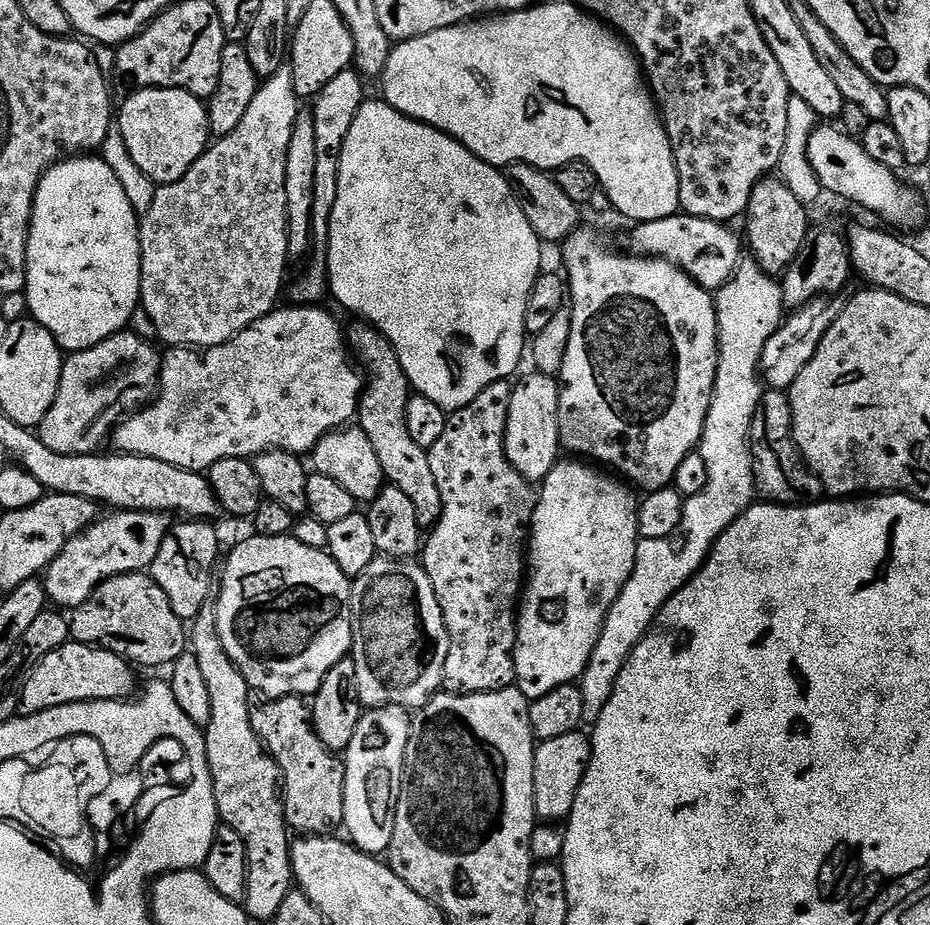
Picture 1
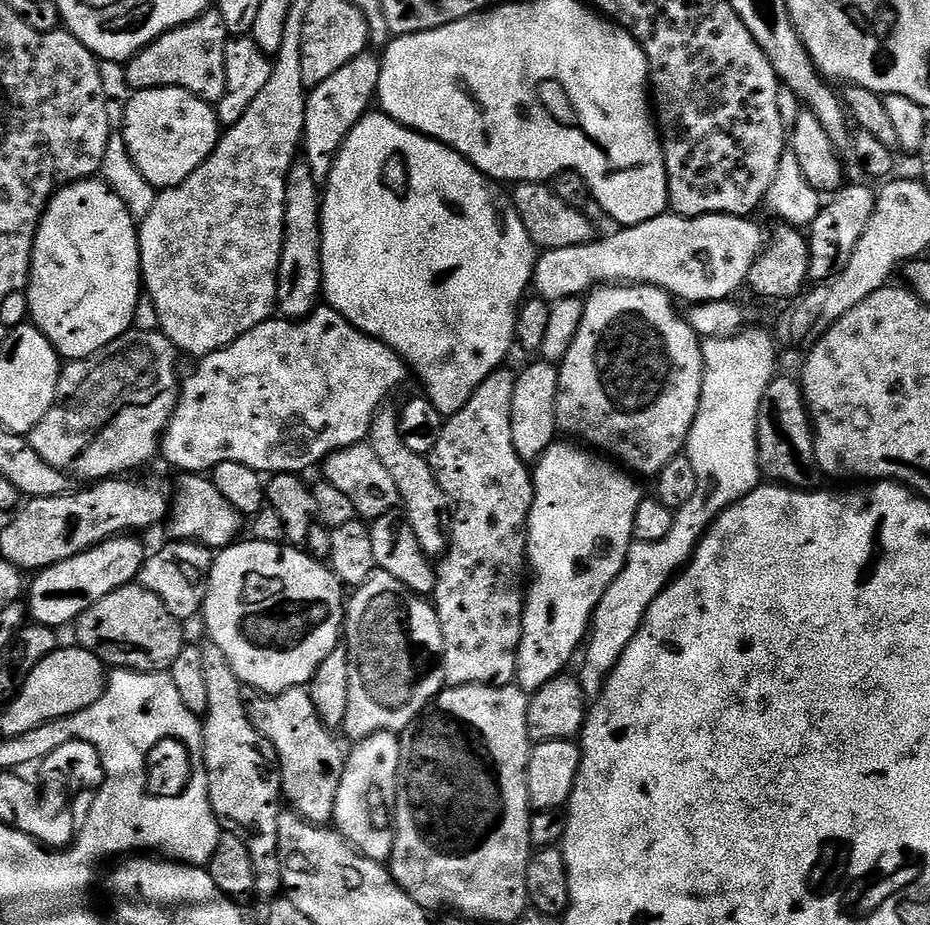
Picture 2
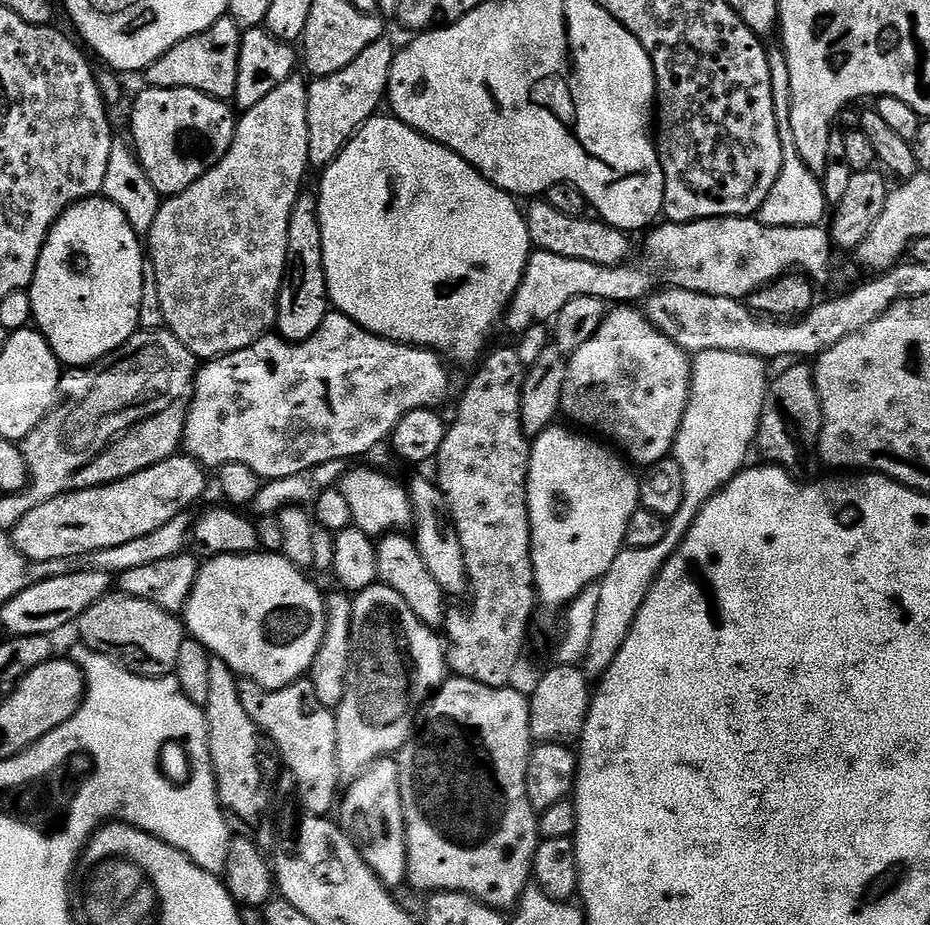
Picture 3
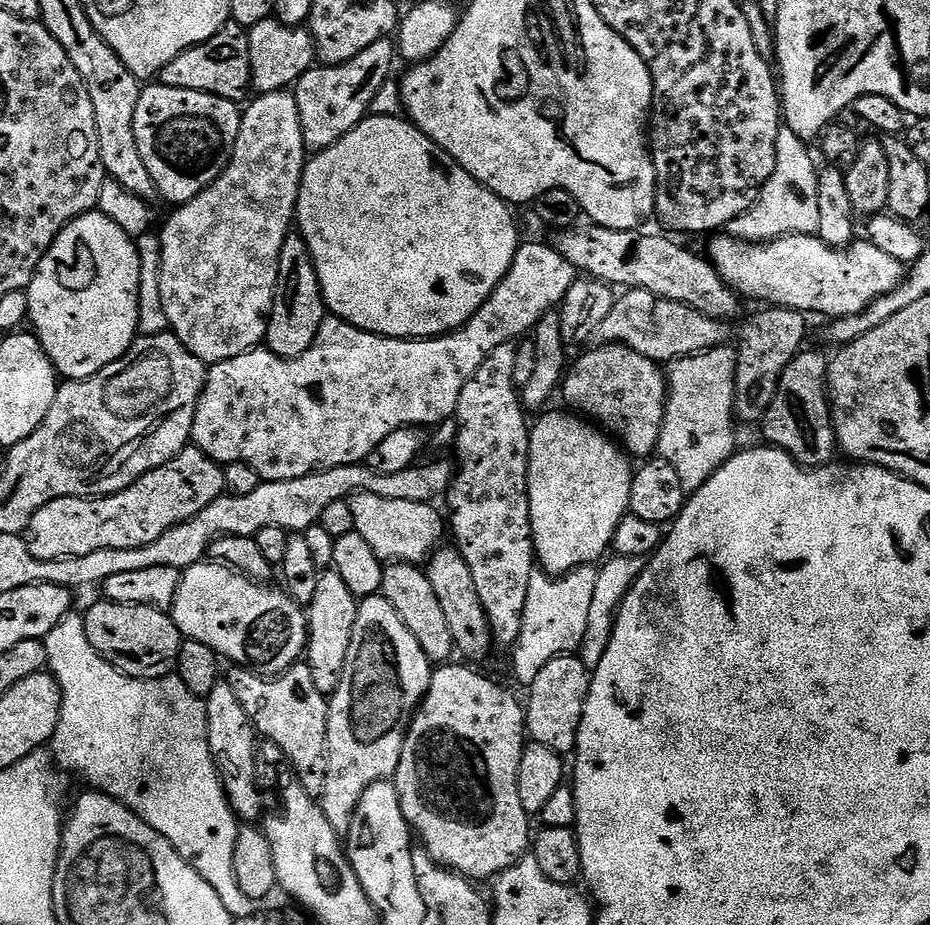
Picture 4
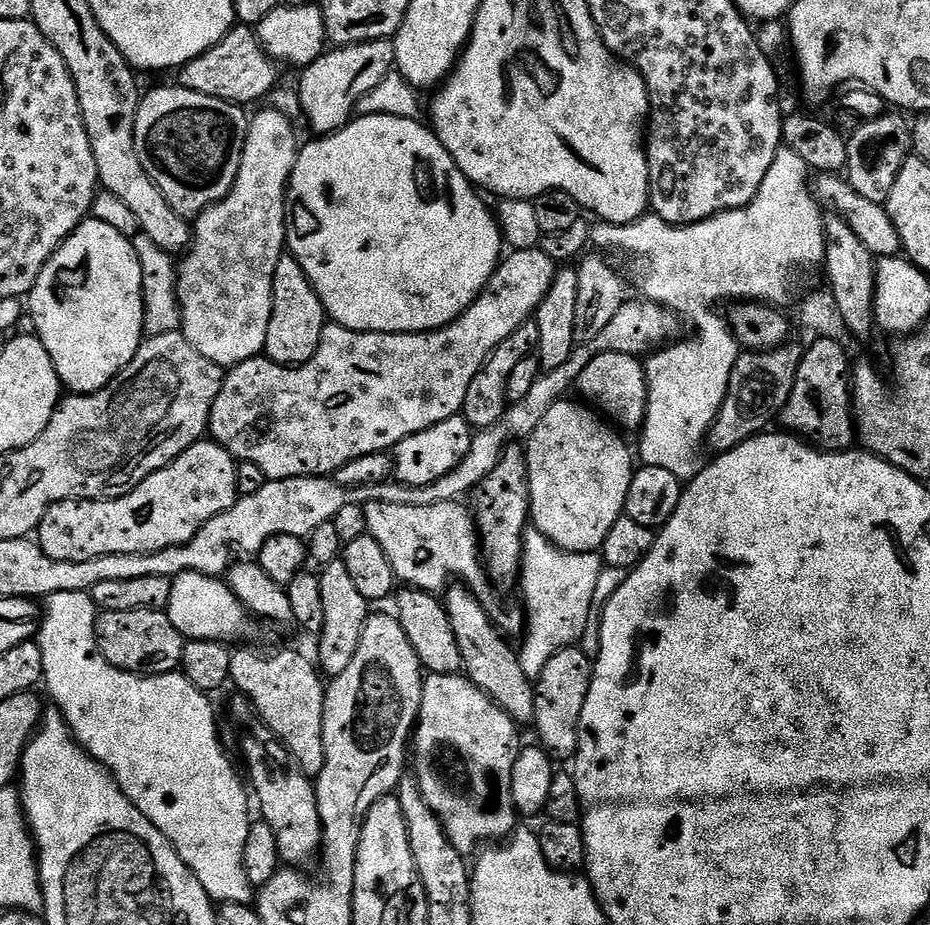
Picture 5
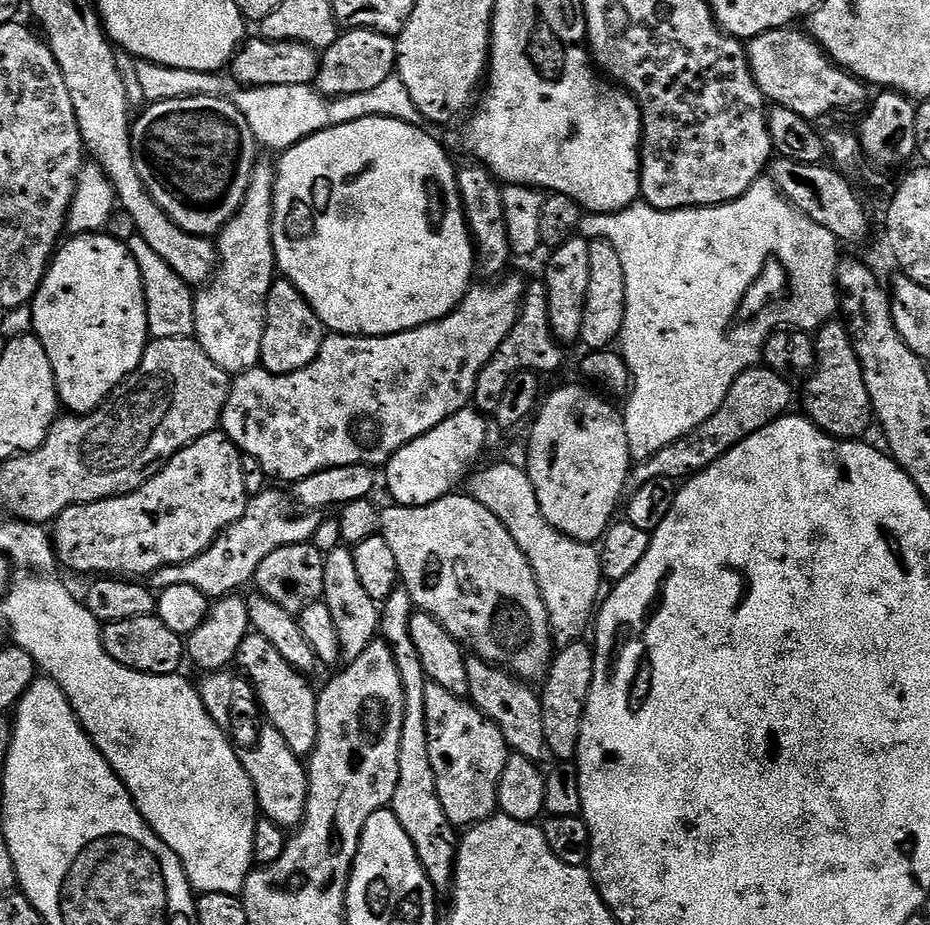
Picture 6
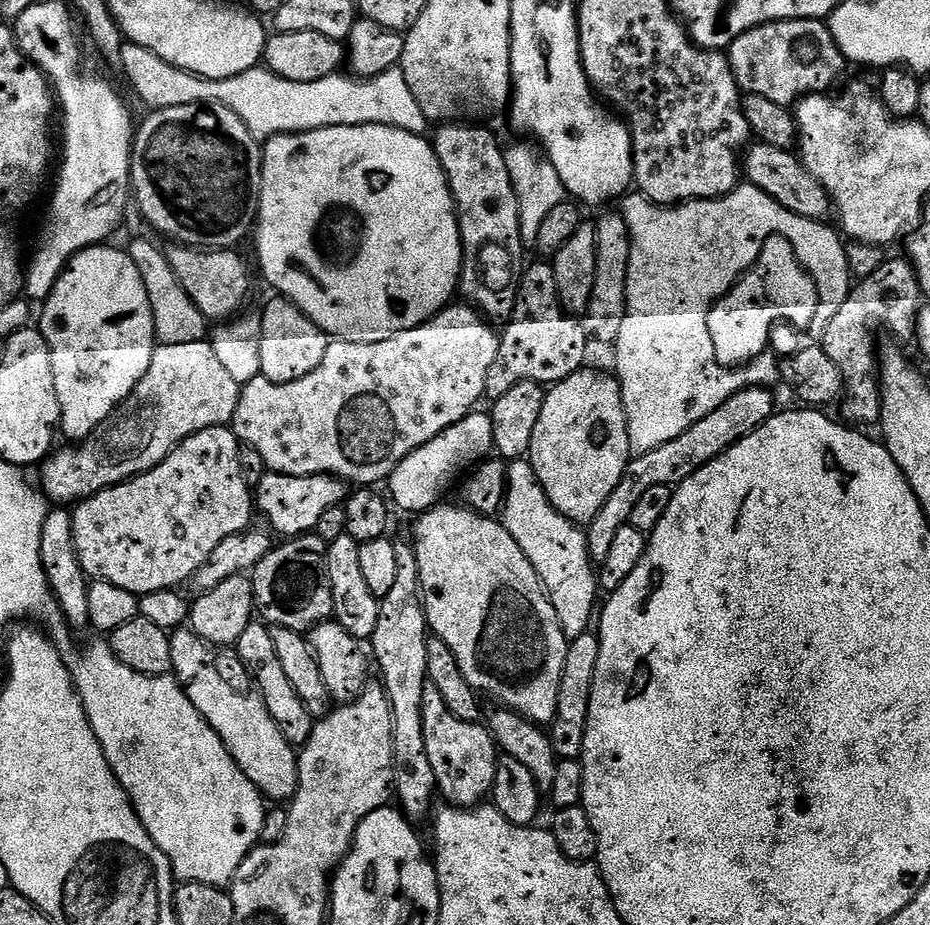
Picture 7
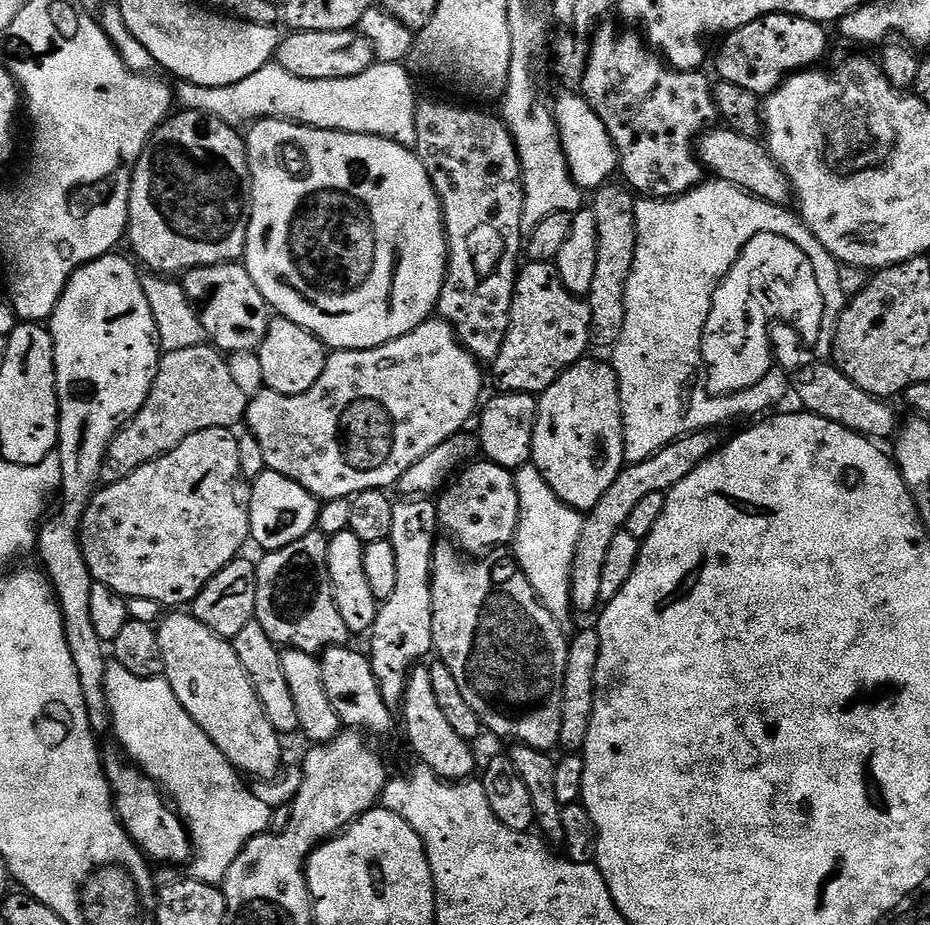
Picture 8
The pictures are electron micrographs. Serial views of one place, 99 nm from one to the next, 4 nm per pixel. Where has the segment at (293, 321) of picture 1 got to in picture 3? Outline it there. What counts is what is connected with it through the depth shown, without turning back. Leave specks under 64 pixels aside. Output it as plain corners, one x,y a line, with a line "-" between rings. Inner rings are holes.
332,310
322,322
322,326
318,326
315,334
300,344
292,344
281,338
279,334
265,334
242,350
231,352
225,356
217,356
215,360
201,363
196,374
196,382
192,385
192,401
184,423
182,448
187,455
205,469
218,470
224,464
242,462
242,466
250,466
250,470
254,470
254,474
258,474
265,481
281,480
290,478
294,474
310,472
322,462
351,461
352,456
364,456
371,448
378,447
383,440
385,443
391,437
394,426
398,426
398,422
402,418
406,418
406,414
410,414
410,410
439,409
441,407
439,404
447,398
448,391
452,388
452,376
448,373
447,367
449,368
449,365
446,363
445,357
435,350
417,348
410,344
396,344
392,340
375,336
372,332
355,324
350,317

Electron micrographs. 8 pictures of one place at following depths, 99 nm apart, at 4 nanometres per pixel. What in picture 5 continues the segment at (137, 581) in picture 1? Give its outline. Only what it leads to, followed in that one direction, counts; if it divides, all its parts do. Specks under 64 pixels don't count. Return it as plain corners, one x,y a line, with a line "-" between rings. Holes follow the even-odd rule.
167,611
100,612
96,617
98,650
116,668
136,676
160,676
180,668
186,637
170,622

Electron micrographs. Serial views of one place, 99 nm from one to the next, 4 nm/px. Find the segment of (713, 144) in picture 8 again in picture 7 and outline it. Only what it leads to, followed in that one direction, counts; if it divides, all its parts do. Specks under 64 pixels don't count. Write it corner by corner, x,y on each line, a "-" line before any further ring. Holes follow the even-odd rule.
759,142
753,143
743,153
742,172
747,183
753,184
758,190
774,198
774,202
786,206
786,210
802,218
824,222
829,219
827,216
833,211
828,191
821,186
818,178
814,178
814,174
810,174
810,170
806,170
804,161
795,151

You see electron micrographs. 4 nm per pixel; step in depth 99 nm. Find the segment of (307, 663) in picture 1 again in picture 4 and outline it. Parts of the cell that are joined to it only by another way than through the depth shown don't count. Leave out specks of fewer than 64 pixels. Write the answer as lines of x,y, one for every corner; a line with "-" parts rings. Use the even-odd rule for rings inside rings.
201,562
183,569
178,594
170,615
181,637
210,646
216,655
236,666
247,666
265,678
280,675
305,655
308,647
308,618
305,609
279,587
257,582
219,562

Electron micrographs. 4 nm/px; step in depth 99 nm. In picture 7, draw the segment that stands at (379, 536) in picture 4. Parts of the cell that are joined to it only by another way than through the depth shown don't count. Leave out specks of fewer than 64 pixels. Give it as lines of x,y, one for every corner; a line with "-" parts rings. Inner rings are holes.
448,502
432,507
417,519
420,521
417,522
416,529
413,530
412,537
410,537
411,543
416,549
420,598
424,601
424,613
428,619
431,635
437,640
446,642
446,646
450,646
454,658
458,658
458,670
462,670
462,674
466,674
466,682
470,682
472,689
481,697
489,696
490,699
496,700
492,702
499,707
518,712
536,724
551,725
558,710
558,690
562,686
562,666
566,666
566,654
570,643
562,630
562,622
558,622
558,614
550,602
548,593
544,590
544,584
538,578
534,566
530,566
530,558
526,558
526,554
522,554
522,546
518,546
518,542
514,542
514,538
510,538
510,530
506,530
503,523
491,515
481,514
467,506
459,507
455,508

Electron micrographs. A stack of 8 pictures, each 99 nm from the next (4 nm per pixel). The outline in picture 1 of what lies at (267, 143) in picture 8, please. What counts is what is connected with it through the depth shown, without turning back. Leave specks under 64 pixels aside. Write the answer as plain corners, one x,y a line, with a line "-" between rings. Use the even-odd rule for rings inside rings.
369,99
358,110
358,118
354,118
354,126
350,126
350,134
346,134
346,142
342,146
338,166
338,198
334,198
334,210
328,219
326,247
330,296
346,311
353,312
356,315
353,317
363,317
387,338
390,346
398,354
398,362
415,395
430,398
430,402
435,402
442,406
444,412
451,414
462,406
470,406
470,402
474,402
474,398
478,398
478,394
482,394
486,386
494,386
494,382
508,380
517,375
515,372
520,368
520,359
523,356
525,359
526,356
524,327
528,299
534,290
536,279
542,274
542,241
538,234
534,234
534,226
526,222
526,214
522,214
522,206
518,202
516,192
510,186
507,175
501,169
482,162
482,158
470,154
470,150
466,150
462,142
394,110
394,106
390,106
383,99

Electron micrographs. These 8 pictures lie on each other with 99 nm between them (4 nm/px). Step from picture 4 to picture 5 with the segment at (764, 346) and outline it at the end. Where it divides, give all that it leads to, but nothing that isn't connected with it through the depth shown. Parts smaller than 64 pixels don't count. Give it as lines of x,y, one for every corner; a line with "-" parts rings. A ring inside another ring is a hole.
788,342
783,347
772,348
768,351
745,351
736,359
736,365
730,374
726,398
722,402
720,412
716,415
715,424
708,431
706,444
707,447
713,448
713,453
728,452
731,448
740,445
742,441
761,435
769,427
767,424
779,417
780,411
783,410
790,398
790,390
794,390
794,382
802,357
804,357
804,348
799,343

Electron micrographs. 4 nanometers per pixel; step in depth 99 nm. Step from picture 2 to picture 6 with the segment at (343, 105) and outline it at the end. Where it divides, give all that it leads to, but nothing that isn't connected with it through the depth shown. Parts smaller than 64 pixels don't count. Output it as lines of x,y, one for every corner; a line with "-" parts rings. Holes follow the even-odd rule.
349,28
341,31
330,47
323,49
314,87
329,98
362,94
362,90
374,90
374,86
386,82
395,71
396,42
393,37
369,28

